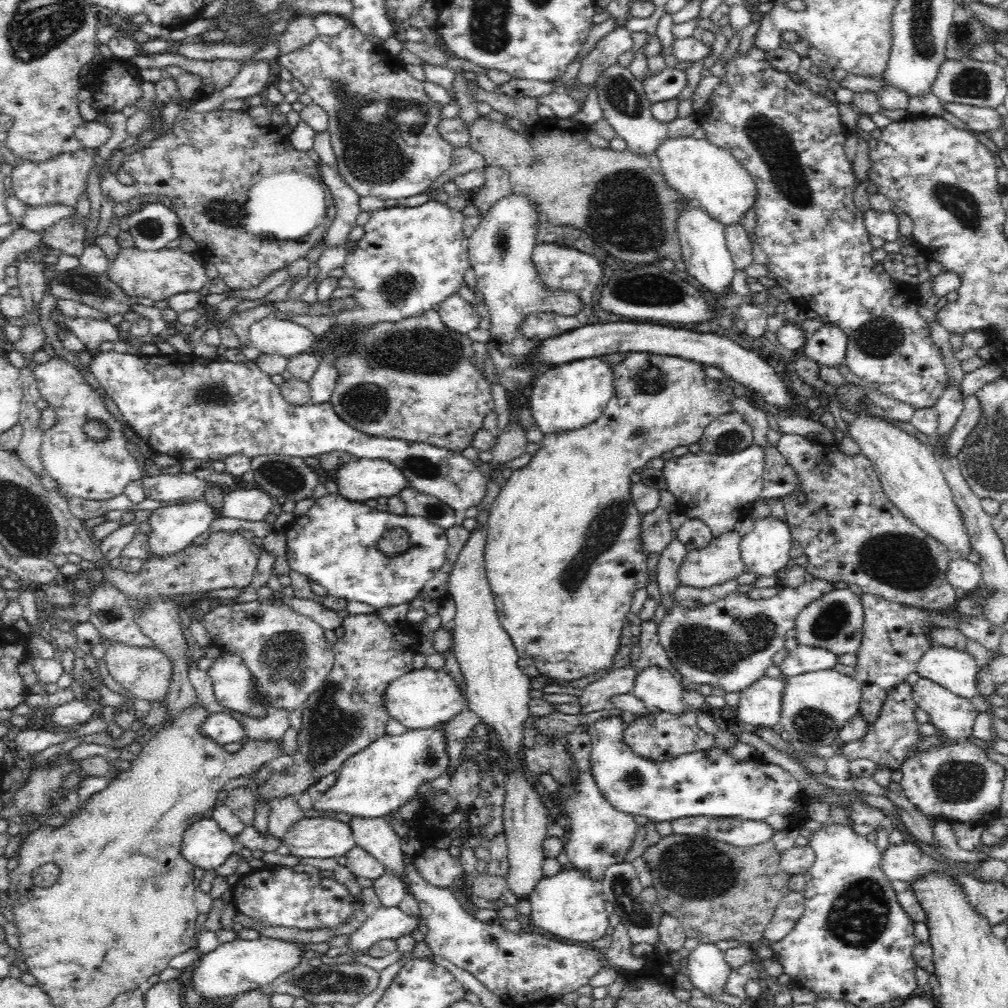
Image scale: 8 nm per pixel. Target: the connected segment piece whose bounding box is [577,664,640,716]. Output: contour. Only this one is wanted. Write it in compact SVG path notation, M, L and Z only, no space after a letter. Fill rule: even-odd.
M631 664L622 668L612 669L609 673L594 682L590 682L582 689L577 703L583 709L583 716L592 714L598 710L610 707L610 698L618 694L631 693L636 675L640 668L634 668Z

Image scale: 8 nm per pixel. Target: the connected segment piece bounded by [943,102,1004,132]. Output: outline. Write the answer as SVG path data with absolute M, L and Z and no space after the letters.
M946 103L943 105L950 114L964 122L971 132L995 131L1004 125L1004 118L994 108L980 108L966 104Z

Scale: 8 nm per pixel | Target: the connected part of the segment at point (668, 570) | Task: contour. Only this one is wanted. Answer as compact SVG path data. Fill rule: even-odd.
M674 536L672 542L660 552L658 562L658 586L661 592L661 602L668 612L675 604L673 590L682 585L678 579L678 570L686 558L688 547Z

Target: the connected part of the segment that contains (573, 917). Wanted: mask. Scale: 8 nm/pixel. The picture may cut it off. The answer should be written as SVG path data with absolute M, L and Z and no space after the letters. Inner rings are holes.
M569 867L554 876L541 878L527 900L532 906L534 925L554 936L585 945L607 936L610 915L606 911L604 897L599 885L585 871Z

